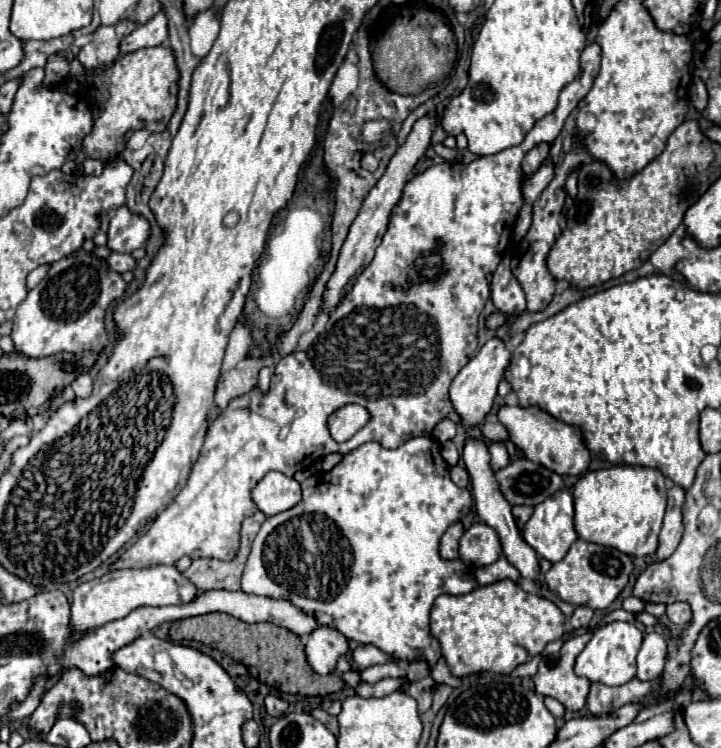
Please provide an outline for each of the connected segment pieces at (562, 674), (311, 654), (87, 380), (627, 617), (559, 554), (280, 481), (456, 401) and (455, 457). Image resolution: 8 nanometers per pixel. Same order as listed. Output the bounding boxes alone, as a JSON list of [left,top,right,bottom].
[[533,631,591,711],[305,627,349,675],[71,373,93,399],[599,609,635,625],[523,491,577,561],[251,471,301,517],[449,337,511,429],[441,441,459,465]]

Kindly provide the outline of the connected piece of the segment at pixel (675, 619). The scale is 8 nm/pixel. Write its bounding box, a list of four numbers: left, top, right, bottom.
[667,603,691,625]

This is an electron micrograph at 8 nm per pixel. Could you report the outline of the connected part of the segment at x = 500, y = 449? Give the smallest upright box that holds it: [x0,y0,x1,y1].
[489,443,509,471]

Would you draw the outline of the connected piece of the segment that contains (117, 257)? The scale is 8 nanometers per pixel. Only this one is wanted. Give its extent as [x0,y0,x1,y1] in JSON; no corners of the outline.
[107,253,137,273]

